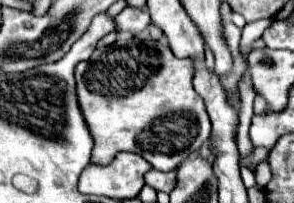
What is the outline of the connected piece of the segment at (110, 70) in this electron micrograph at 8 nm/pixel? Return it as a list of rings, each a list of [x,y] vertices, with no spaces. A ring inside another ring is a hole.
[[[148,32],[138,36],[118,36],[114,44],[96,48],[90,60],[76,66],[76,84],[78,84],[78,102],[84,112],[86,124],[94,136],[94,164],[106,164],[114,158],[116,152],[134,152],[152,164],[152,168],[170,172],[176,170],[182,160],[196,154],[200,146],[210,136],[210,120],[204,110],[202,98],[192,88],[194,62],[190,58],[176,58],[168,44],[156,42]]]

